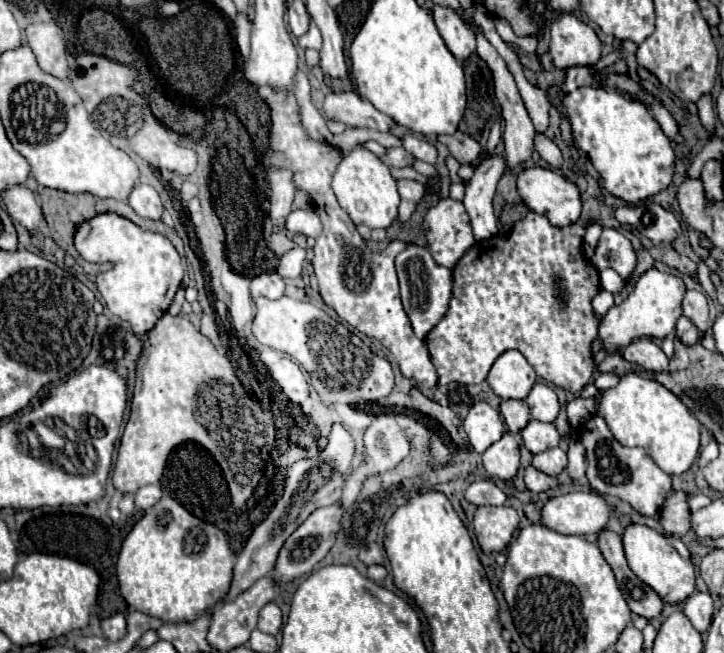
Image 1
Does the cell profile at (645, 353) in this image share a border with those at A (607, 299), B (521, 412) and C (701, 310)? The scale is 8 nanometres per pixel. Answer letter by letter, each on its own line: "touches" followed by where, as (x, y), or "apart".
A: apart
B: apart
C: apart

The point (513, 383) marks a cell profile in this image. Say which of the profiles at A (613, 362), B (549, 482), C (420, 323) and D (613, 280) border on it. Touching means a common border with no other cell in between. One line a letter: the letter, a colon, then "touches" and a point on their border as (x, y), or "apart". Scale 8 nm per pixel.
A: apart
B: apart
C: apart
D: apart

